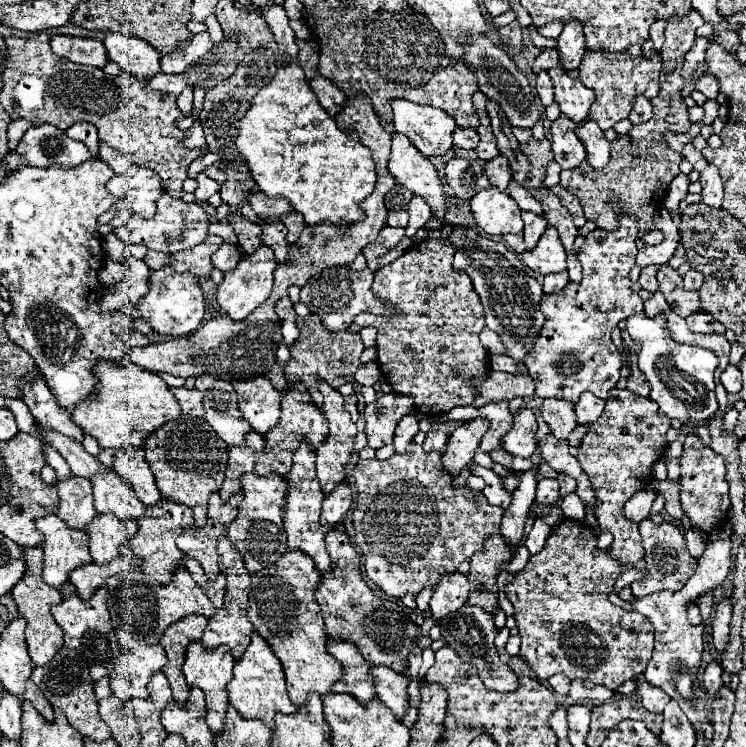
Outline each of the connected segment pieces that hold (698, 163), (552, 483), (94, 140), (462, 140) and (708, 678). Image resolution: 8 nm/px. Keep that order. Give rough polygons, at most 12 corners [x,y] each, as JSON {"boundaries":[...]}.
{"boundaries":[[[684,146],[682,156],[702,172],[708,162],[706,158],[692,146]],[[540,480],[538,504],[552,504],[560,498],[558,480]],[[78,122],[66,130],[72,140],[84,142],[98,158],[94,124]],[[456,126],[454,144],[476,148],[478,132]],[[716,660],[704,668],[702,676],[708,694],[722,686],[722,668]]]}

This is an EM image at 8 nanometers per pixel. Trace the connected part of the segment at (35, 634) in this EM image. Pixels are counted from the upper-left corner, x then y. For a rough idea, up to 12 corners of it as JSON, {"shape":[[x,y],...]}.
{"shape":[[24,548],[28,572],[12,588],[28,622],[34,666],[64,646],[50,608],[60,590],[42,580],[42,548]]}

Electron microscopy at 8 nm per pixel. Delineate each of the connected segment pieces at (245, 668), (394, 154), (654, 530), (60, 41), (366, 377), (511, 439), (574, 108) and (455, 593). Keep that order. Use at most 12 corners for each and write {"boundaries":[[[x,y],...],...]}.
{"boundaries":[[[258,632],[236,660],[230,704],[270,730],[298,710]],[[392,132],[388,170],[444,218],[446,196],[436,168]],[[640,522],[650,578],[636,596],[680,590],[696,570],[672,522]],[[50,36],[52,52],[76,64],[104,68],[106,48],[96,38]],[[376,362],[360,364],[356,380],[374,386],[382,378]],[[520,408],[500,444],[508,454],[536,452],[534,412]],[[562,66],[550,68],[562,114],[574,122],[588,118],[594,92],[570,78]],[[460,572],[440,580],[430,600],[436,620],[466,604],[470,584]]]}

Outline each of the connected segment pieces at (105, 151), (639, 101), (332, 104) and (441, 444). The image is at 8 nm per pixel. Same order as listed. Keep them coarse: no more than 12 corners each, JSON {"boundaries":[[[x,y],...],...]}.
{"boundaries":[[[99,140],[99,158],[115,174],[132,165],[127,157]],[[644,96],[636,98],[628,118],[632,124],[644,124],[654,108]],[[320,74],[308,80],[328,114],[336,116],[344,92]],[[440,430],[428,432],[424,450],[442,452],[448,436]]]}

